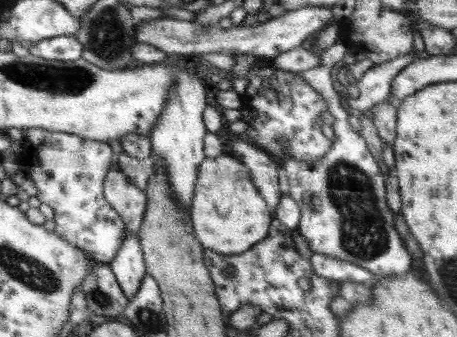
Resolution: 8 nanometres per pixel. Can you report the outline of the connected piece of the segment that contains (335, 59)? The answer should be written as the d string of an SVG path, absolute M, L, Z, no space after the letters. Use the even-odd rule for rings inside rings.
M342 35L321 56L320 66L302 71L302 79L308 81L330 103L330 115L336 119L332 125L336 139L333 147L322 159L303 162L288 157L284 160L289 196L300 208L300 221L296 227L312 250L348 263L358 265L378 275L406 275L416 267L414 253L406 248L402 233L398 233L398 217L388 206L386 173L382 173L382 161L370 153L368 142L361 137L360 129L354 129L350 121L350 109L342 108L342 93L333 88L334 67L348 51Z

